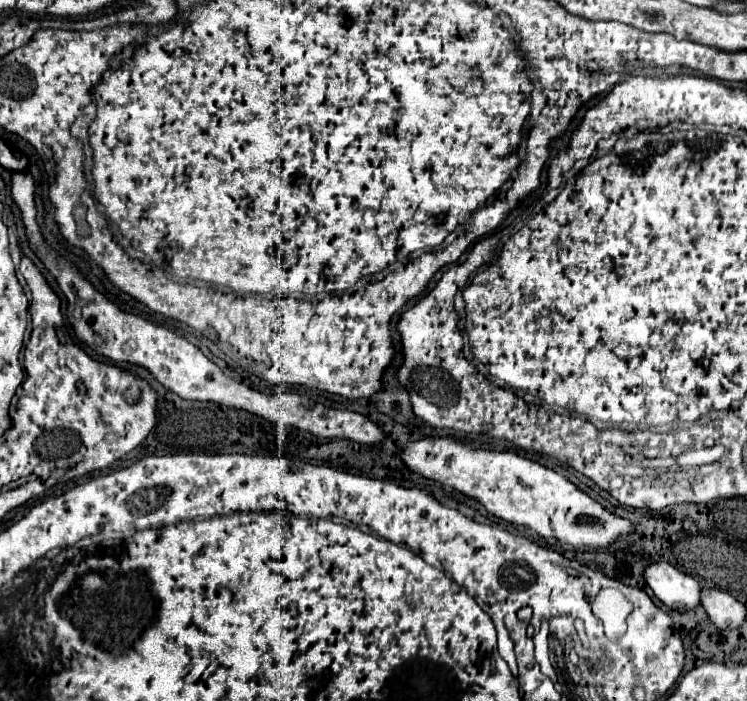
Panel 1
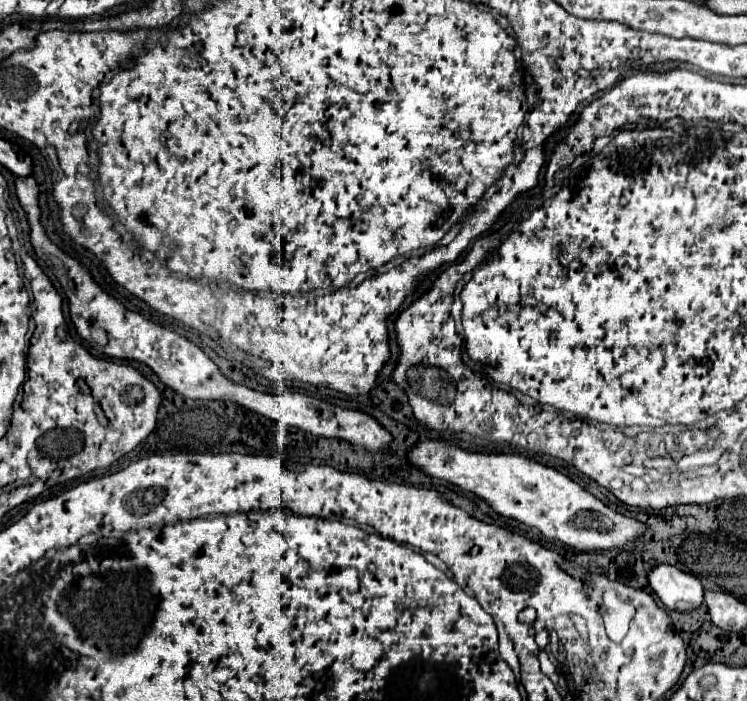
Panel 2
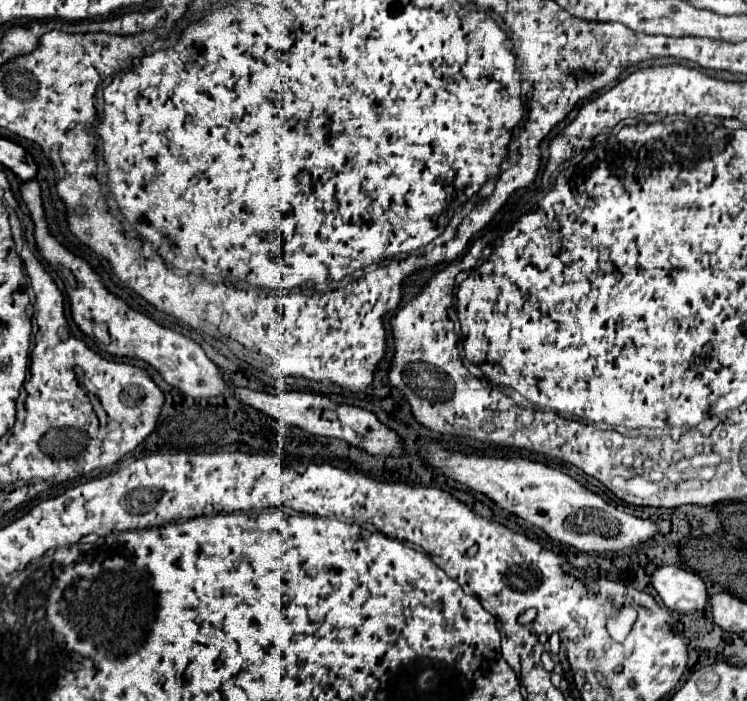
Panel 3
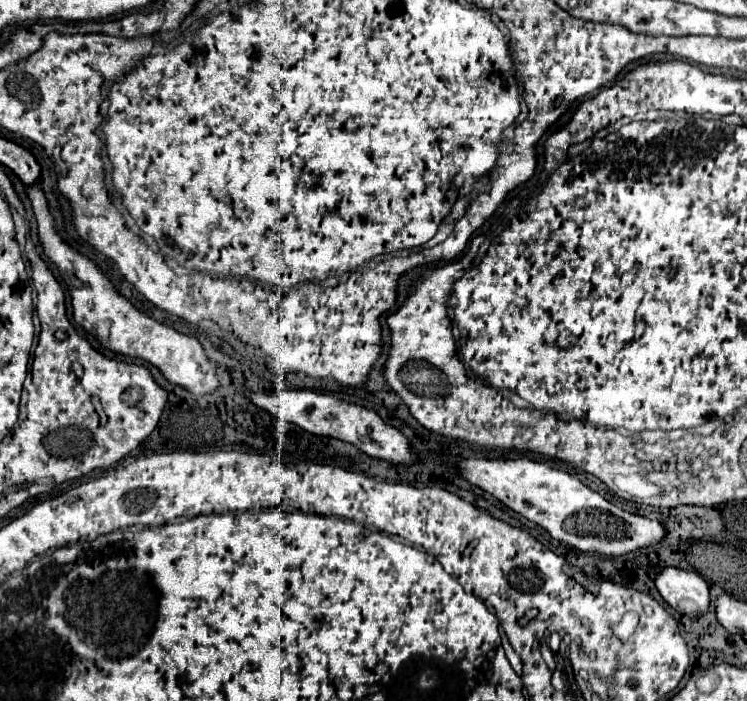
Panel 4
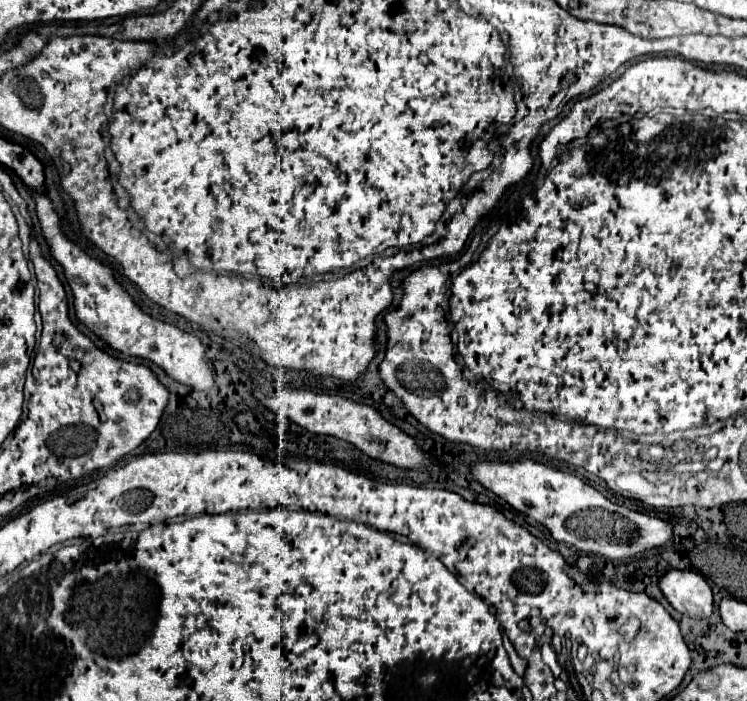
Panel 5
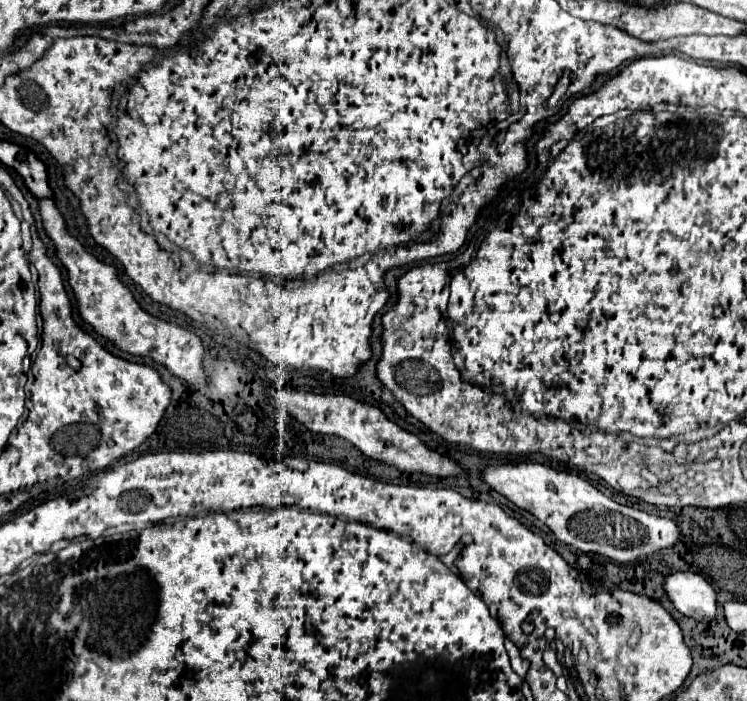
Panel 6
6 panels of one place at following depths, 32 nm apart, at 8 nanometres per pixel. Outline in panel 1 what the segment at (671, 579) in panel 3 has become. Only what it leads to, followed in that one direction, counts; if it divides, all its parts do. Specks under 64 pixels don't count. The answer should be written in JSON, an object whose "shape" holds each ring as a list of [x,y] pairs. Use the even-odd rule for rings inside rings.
{"shape":[[[654,562],[644,568],[644,580],[654,596],[670,610],[692,610],[700,604],[700,584],[670,562]]]}

